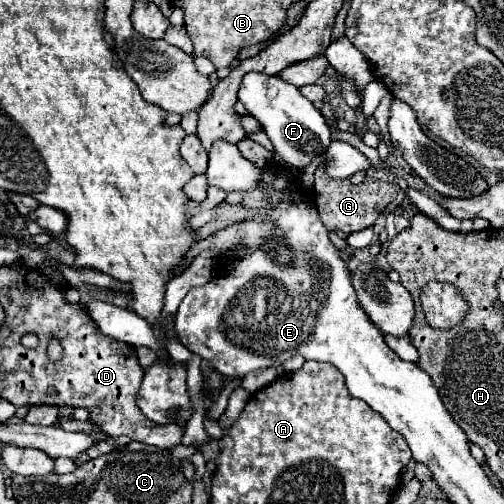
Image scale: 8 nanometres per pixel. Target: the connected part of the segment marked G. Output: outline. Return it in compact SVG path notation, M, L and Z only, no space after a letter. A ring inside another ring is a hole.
M319 166L315 171L313 188L313 200L322 213L322 223L328 225L328 229L338 229L344 233L362 231L378 219L378 215L386 209L388 203L396 199L396 187L386 181L376 181L366 177L360 185L350 183L350 179L332 179L332 177L320 177Z

